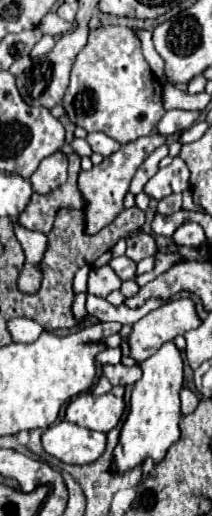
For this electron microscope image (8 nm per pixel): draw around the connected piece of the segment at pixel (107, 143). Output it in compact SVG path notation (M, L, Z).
M88 133L86 141L90 143L94 153L100 153L102 157L108 157L112 153L116 153L120 149L120 143L116 143L116 139L104 135L104 133Z

